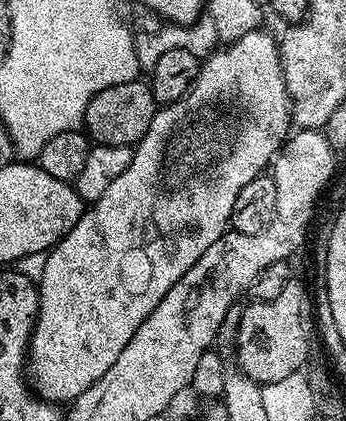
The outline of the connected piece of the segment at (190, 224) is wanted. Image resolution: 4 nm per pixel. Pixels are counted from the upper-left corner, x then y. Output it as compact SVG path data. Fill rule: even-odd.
M258 29L247 33L242 39L232 40L226 46L229 47L226 51L214 50L206 54L197 68L197 75L189 86L189 92L173 103L164 104L153 114L147 133L133 147L131 165L127 165L127 169L119 173L119 177L115 177L111 185L107 185L103 197L86 206L76 225L44 256L45 264L41 267L37 289L39 309L27 352L27 382L38 399L45 399L54 405L68 405L84 391L91 389L91 385L95 385L95 381L99 381L99 377L103 377L103 373L107 373L107 369L115 365L119 353L123 353L123 348L127 346L127 341L135 337L135 329L139 329L139 325L147 321L155 305L159 305L159 301L167 297L171 285L175 285L175 281L179 281L179 277L183 277L183 273L187 273L187 269L191 269L191 265L195 265L195 261L199 261L199 257L203 257L203 253L207 253L207 249L211 249L211 245L215 245L215 241L226 234L230 226L229 218L235 209L235 197L239 197L239 189L243 189L247 181L262 174L272 164L277 152L291 134L289 94L281 72L281 55L277 51L277 44L278 40L274 36L272 39L265 29Z

